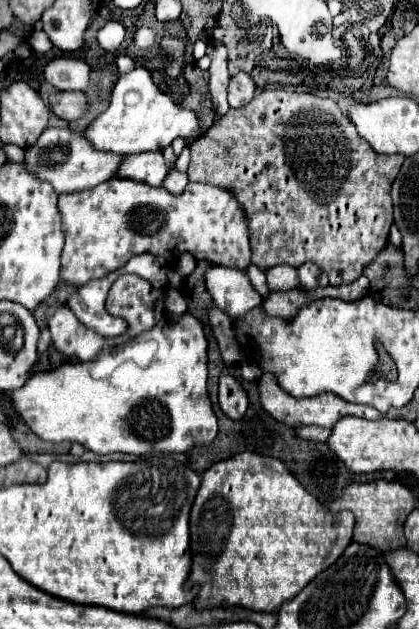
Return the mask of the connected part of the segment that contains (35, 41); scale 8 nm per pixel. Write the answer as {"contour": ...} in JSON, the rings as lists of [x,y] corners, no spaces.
{"contour":[[[35,30],[33,36],[29,38],[29,44],[31,44],[33,50],[39,52],[39,54],[45,54],[53,48],[49,36],[47,36],[43,30]]]}

